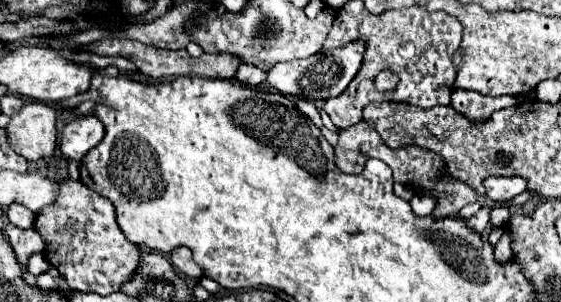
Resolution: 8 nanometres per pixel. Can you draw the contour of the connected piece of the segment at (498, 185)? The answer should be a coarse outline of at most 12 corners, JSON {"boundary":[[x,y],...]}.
{"boundary":[[521,176],[487,178],[487,196],[493,202],[509,202],[523,190]]}

